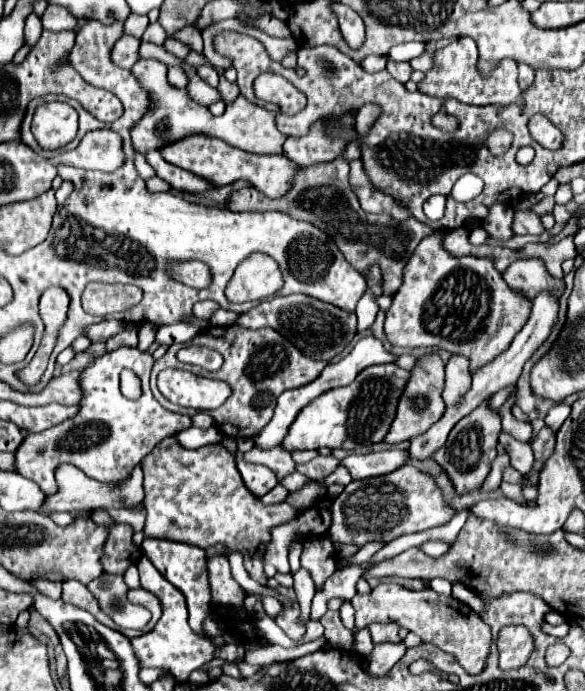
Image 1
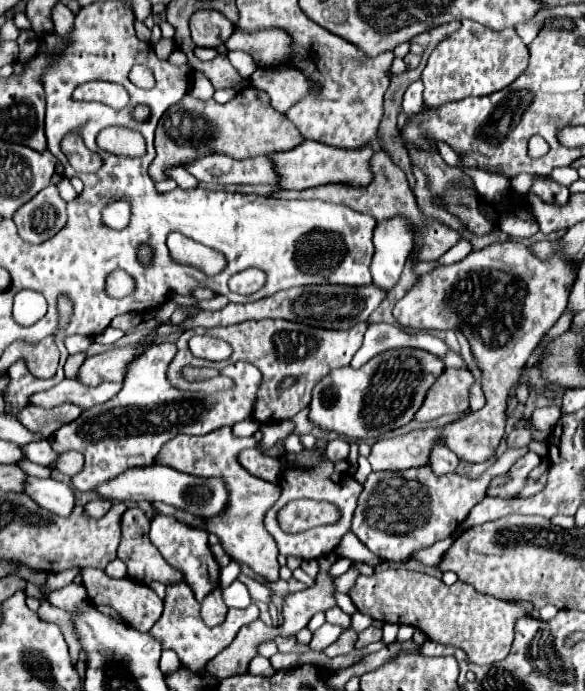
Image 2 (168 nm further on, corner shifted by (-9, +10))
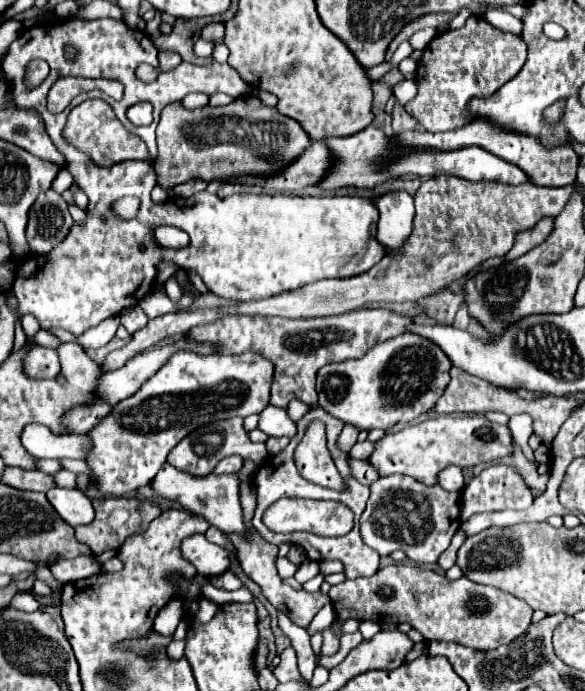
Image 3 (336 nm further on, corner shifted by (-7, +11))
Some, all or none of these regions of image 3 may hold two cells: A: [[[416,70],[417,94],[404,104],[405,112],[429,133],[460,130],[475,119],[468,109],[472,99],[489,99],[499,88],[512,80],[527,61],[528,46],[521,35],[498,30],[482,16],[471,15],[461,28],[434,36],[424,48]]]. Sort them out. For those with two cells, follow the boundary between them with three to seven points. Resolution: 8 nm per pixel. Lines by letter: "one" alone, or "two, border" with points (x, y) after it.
A: one

